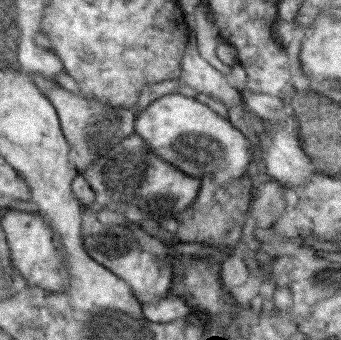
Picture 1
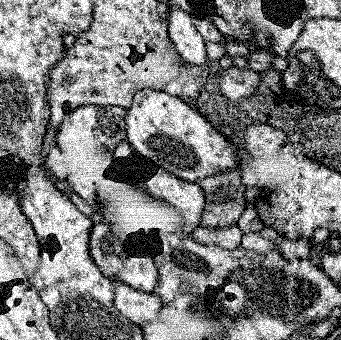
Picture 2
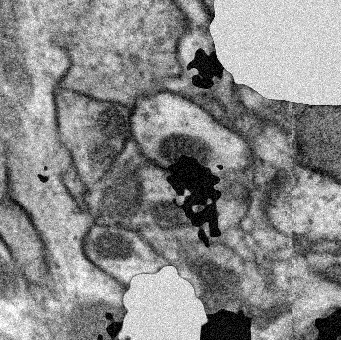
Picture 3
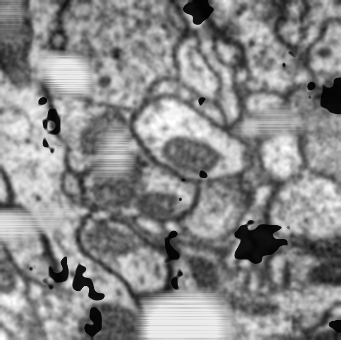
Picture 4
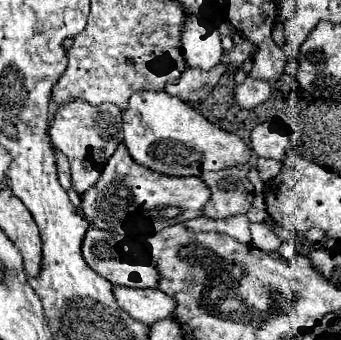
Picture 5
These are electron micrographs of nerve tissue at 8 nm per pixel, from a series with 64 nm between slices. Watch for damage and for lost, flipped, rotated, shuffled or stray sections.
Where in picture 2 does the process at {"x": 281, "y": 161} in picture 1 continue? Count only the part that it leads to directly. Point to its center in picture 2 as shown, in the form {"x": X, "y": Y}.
{"x": 263, "y": 140}

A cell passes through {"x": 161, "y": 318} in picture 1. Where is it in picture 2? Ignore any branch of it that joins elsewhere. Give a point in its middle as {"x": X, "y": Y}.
{"x": 141, "y": 308}

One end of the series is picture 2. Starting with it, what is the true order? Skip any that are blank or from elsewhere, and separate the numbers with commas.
2, 5, 3, 4, 1

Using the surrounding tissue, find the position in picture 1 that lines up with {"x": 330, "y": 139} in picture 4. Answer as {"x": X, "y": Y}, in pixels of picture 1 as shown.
{"x": 326, "y": 142}

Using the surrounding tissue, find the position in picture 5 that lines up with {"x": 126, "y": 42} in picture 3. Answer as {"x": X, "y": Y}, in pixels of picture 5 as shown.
{"x": 119, "y": 45}

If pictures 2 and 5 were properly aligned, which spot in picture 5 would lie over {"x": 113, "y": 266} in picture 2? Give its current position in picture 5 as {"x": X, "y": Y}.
{"x": 104, "y": 267}

